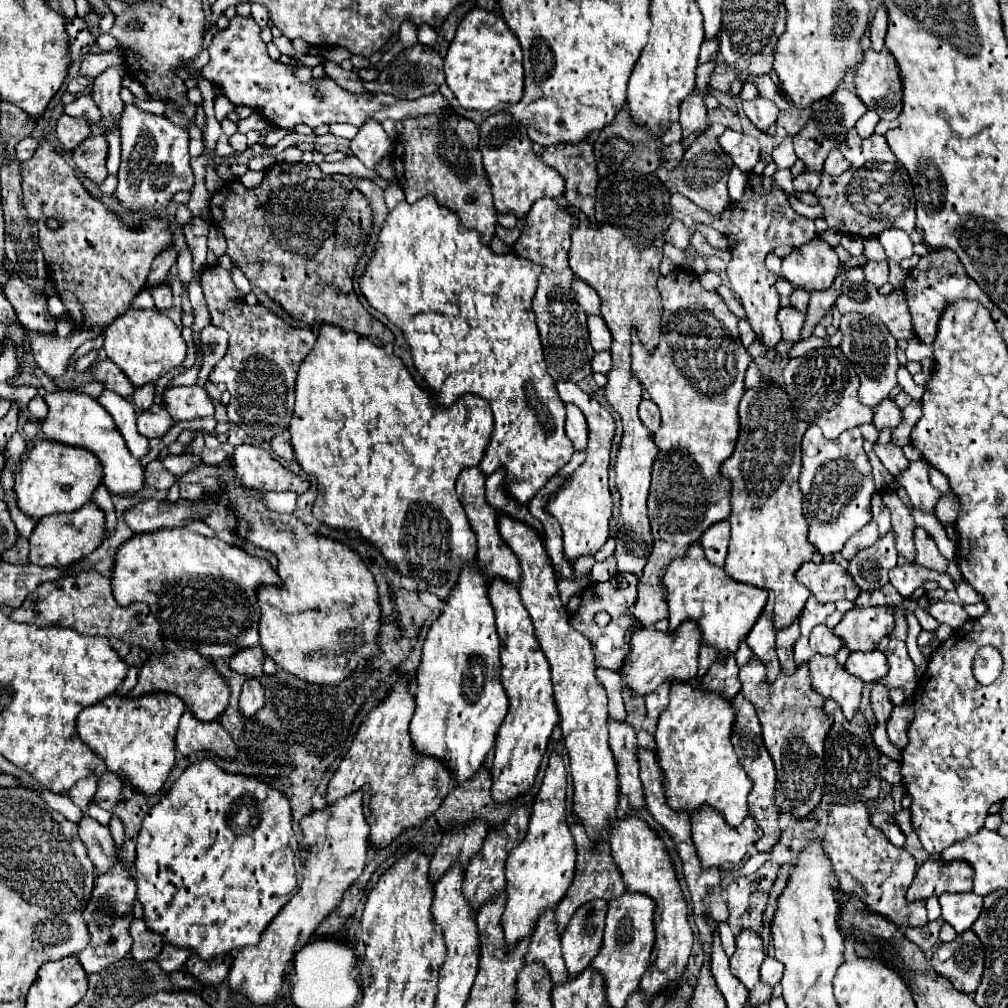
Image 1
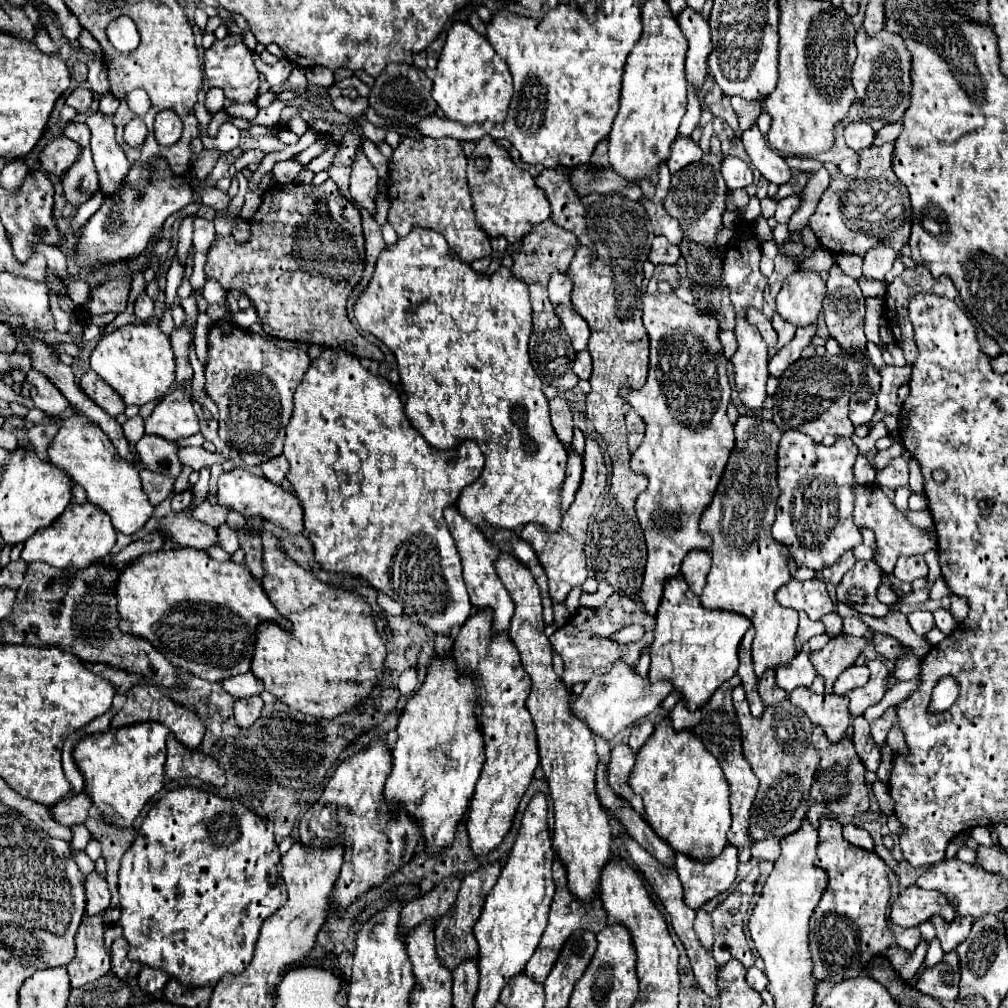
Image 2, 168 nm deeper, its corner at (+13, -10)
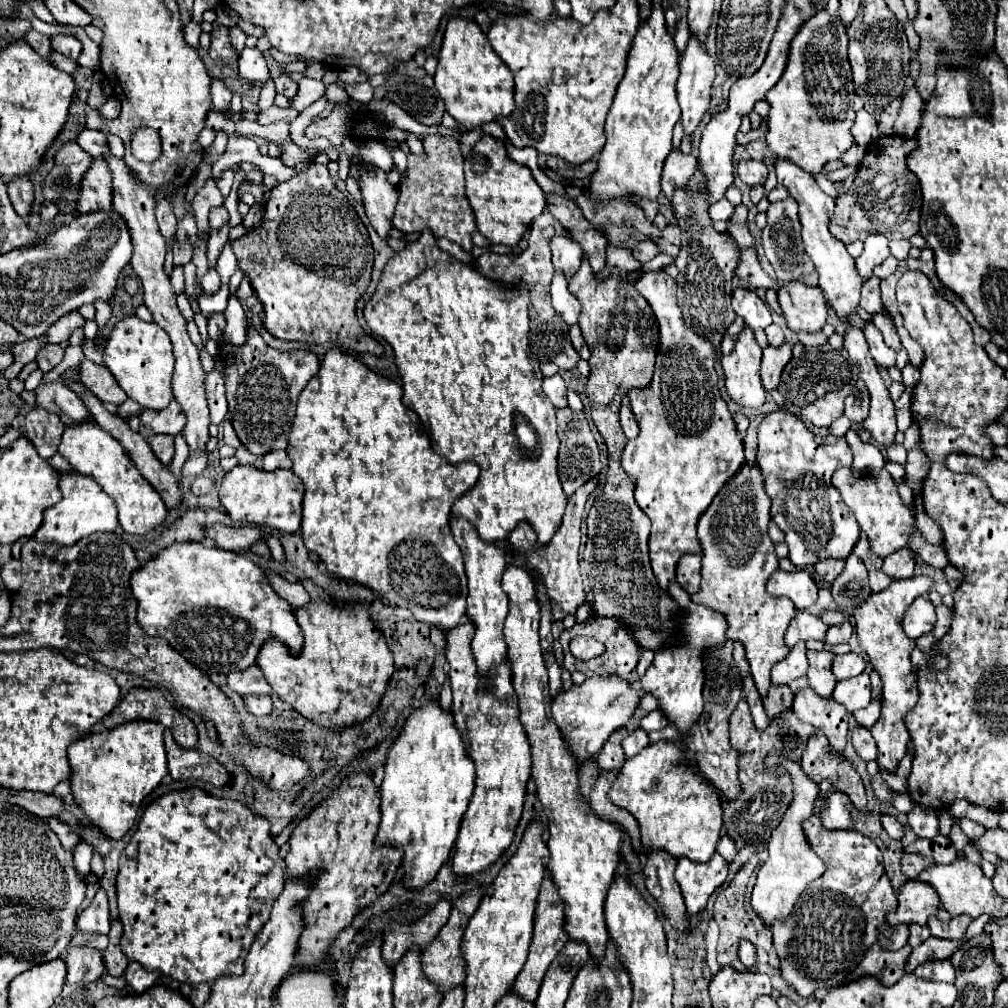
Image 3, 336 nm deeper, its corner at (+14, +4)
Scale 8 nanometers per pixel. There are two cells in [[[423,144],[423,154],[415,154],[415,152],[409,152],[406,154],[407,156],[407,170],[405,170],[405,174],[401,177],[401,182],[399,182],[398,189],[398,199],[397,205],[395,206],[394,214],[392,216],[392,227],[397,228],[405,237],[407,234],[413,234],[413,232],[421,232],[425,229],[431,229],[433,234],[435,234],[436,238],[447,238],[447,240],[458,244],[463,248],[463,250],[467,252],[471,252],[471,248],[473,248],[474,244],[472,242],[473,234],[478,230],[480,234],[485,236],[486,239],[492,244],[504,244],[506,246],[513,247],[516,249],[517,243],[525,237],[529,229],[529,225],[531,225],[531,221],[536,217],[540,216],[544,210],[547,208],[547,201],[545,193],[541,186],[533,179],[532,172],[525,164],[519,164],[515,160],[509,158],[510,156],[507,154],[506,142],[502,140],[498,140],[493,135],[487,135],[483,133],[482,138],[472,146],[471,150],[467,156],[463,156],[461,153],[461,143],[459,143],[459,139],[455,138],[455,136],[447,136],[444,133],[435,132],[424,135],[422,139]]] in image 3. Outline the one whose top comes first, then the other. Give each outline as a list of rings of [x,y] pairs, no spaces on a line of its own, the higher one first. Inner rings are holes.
[[[435,132],[424,135],[422,139],[423,154],[409,152],[407,156],[407,170],[401,177],[398,189],[397,205],[392,216],[392,227],[397,228],[405,237],[413,232],[421,232],[431,229],[436,238],[447,238],[447,240],[458,244],[467,252],[471,252],[474,244],[473,234],[478,230],[475,214],[466,195],[464,181],[464,156],[461,153],[461,143],[455,136],[447,136],[444,133]]]
[[[483,133],[482,138],[464,157],[464,181],[469,205],[475,214],[478,232],[492,244],[504,244],[516,249],[517,243],[525,237],[531,221],[546,210],[548,195],[543,193],[541,186],[533,179],[528,166],[509,158],[505,147],[506,142]]]

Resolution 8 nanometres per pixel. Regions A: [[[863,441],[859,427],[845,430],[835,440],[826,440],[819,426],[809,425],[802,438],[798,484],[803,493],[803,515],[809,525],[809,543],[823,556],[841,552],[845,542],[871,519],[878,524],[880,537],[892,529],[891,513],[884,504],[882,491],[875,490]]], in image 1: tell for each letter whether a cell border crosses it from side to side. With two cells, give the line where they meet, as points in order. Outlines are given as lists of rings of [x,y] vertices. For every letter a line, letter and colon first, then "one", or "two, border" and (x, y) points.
A: two, border (875, 490), (870, 497), (872, 518)

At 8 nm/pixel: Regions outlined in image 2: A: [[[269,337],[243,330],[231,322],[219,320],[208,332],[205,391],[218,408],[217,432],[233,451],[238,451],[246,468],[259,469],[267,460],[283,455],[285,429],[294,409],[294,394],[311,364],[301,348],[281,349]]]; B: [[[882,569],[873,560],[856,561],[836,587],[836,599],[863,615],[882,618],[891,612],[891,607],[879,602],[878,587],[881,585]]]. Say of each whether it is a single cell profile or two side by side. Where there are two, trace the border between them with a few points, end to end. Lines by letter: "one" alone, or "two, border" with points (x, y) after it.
A: one
B: one

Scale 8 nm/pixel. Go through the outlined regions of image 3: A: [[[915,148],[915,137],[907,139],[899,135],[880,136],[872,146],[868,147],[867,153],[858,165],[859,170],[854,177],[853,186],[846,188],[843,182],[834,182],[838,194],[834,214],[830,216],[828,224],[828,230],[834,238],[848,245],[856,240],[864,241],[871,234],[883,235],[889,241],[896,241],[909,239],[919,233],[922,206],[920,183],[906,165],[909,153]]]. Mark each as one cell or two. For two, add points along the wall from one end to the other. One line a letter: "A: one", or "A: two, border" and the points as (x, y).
A: one

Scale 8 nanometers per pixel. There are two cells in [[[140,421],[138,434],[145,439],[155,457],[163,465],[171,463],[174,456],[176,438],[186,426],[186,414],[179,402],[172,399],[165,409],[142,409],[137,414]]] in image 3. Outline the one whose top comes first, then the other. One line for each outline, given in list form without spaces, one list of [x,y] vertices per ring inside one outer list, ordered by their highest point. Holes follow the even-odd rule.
[[[172,399],[165,409],[142,409],[137,417],[140,421],[138,434],[145,439],[154,437],[156,434],[177,438],[186,426],[186,414],[175,399]]]
[[[156,434],[154,437],[147,439],[153,454],[163,465],[171,463],[175,451],[175,442],[176,438],[166,434]]]

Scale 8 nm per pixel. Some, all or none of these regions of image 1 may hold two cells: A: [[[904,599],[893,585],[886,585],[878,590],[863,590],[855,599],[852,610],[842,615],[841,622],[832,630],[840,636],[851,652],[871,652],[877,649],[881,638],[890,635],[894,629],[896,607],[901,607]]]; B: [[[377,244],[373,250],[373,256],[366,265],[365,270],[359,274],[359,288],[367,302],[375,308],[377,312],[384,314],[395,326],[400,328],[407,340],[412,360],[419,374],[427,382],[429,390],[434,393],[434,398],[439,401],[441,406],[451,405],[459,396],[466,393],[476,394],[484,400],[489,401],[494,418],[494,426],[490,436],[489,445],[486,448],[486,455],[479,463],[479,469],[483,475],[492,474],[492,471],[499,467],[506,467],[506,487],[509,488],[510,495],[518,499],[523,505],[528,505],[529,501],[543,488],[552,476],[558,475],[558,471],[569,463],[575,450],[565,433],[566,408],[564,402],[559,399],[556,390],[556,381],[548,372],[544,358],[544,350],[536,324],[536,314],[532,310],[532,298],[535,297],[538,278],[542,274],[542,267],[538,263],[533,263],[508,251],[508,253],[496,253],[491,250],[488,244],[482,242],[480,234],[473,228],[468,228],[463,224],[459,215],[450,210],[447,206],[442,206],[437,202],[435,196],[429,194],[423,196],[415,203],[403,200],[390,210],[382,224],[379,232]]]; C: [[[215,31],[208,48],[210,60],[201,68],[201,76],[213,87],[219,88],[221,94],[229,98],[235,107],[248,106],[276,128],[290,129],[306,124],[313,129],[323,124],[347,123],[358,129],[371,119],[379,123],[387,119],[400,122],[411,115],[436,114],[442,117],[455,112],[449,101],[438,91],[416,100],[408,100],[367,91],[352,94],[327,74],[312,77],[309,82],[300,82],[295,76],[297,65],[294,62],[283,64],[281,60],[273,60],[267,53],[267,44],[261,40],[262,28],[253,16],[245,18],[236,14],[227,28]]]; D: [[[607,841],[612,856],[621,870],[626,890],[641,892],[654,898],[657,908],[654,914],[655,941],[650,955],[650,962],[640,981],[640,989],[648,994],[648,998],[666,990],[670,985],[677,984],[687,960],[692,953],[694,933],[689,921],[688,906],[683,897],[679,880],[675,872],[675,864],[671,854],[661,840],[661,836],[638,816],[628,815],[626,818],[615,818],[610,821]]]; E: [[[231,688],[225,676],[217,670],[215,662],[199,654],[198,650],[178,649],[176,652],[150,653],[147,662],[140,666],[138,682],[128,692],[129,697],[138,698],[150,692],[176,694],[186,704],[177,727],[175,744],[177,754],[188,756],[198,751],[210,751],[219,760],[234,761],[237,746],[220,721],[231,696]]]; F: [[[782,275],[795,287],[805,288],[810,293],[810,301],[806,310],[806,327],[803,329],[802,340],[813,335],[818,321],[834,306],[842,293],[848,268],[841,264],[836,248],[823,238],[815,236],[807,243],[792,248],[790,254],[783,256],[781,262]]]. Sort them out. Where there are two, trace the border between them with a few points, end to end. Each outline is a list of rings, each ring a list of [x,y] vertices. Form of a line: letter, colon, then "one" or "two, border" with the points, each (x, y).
A: two, border (855, 605), (893, 604), (896, 606)
B: one
C: one
D: one
E: two, border (186, 709), (188, 708), (201, 720), (219, 719)
F: two, border (841, 264), (834, 279), (828, 286), (809, 292)

